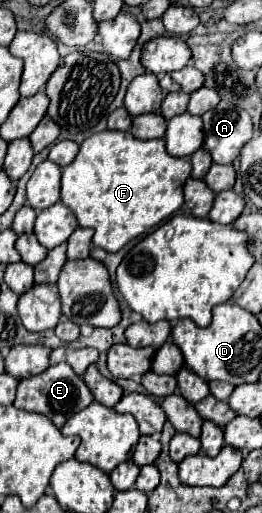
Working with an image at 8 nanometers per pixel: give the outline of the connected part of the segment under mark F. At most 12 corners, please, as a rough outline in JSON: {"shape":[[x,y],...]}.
{"shape":[[130,131],[84,139],[62,203],[108,253],[184,203],[192,163]]}

